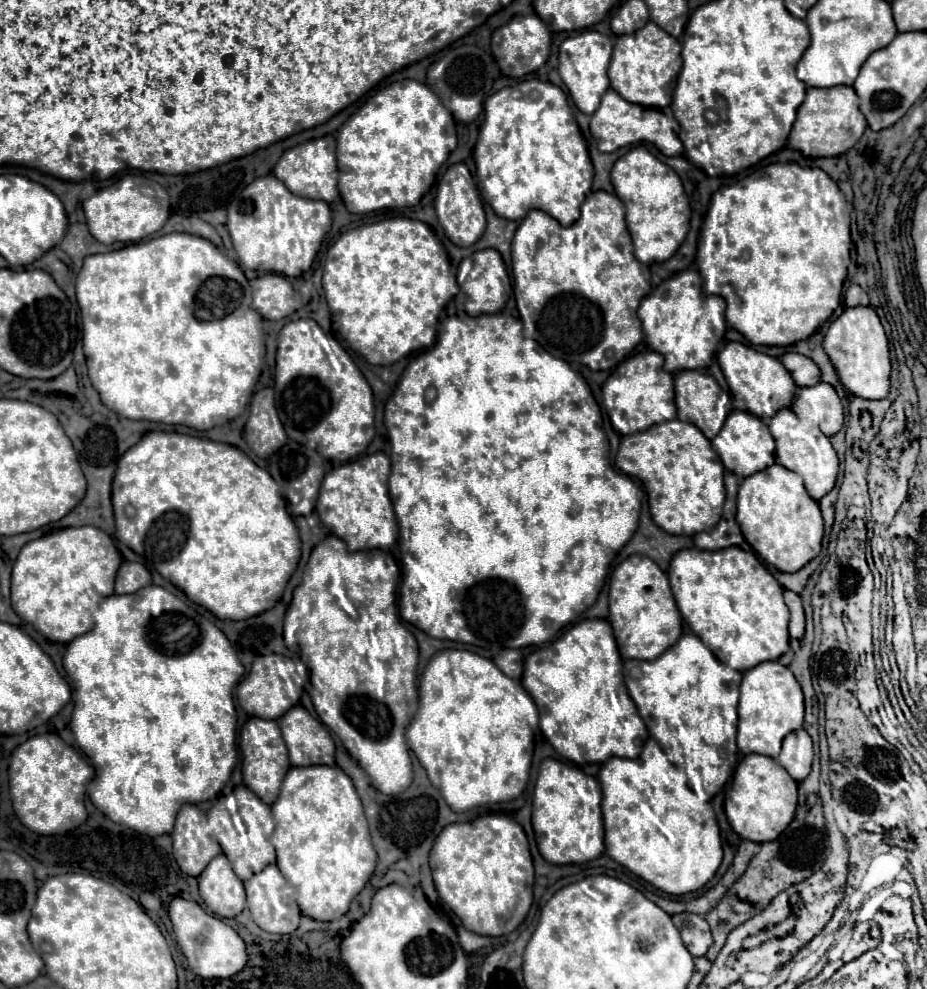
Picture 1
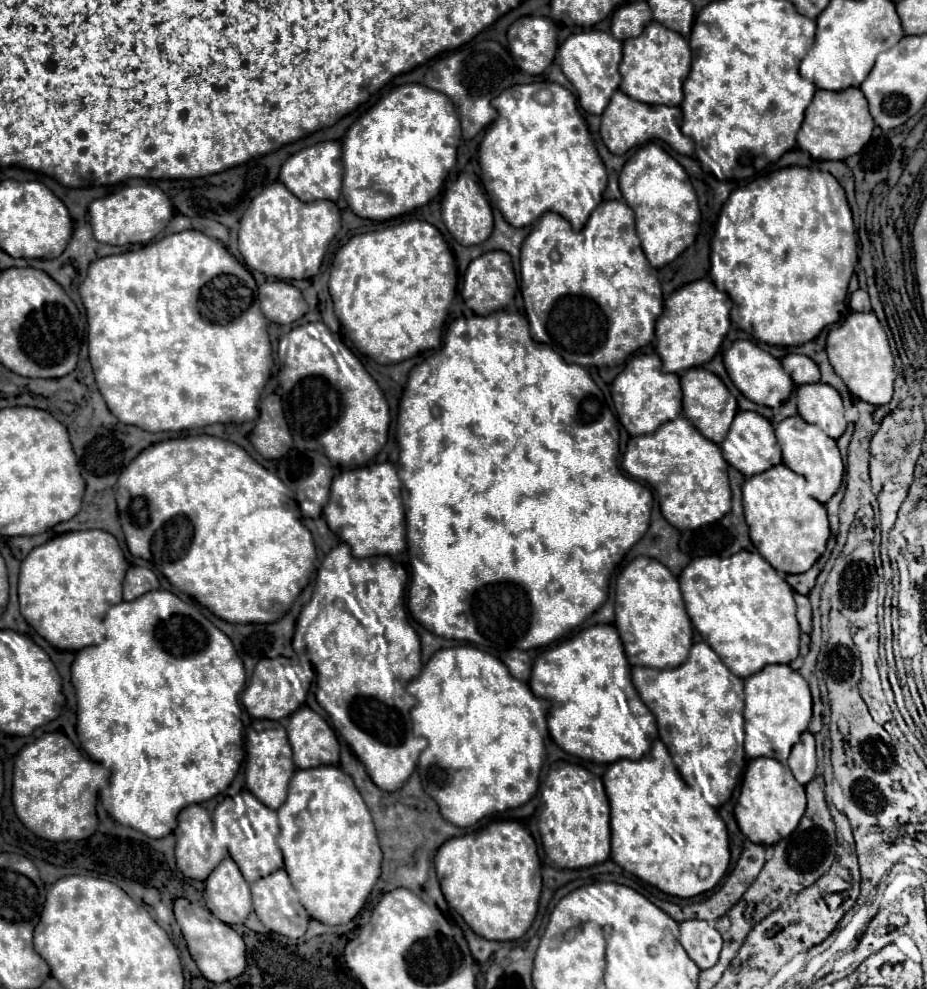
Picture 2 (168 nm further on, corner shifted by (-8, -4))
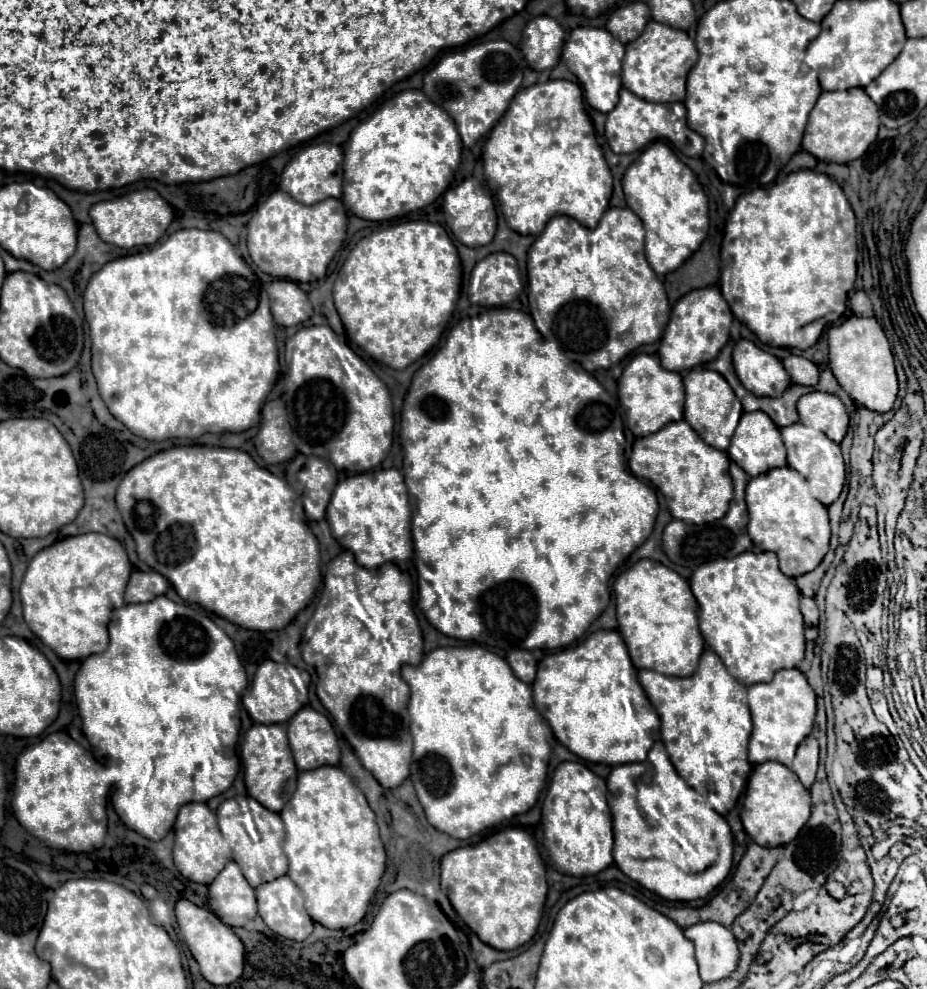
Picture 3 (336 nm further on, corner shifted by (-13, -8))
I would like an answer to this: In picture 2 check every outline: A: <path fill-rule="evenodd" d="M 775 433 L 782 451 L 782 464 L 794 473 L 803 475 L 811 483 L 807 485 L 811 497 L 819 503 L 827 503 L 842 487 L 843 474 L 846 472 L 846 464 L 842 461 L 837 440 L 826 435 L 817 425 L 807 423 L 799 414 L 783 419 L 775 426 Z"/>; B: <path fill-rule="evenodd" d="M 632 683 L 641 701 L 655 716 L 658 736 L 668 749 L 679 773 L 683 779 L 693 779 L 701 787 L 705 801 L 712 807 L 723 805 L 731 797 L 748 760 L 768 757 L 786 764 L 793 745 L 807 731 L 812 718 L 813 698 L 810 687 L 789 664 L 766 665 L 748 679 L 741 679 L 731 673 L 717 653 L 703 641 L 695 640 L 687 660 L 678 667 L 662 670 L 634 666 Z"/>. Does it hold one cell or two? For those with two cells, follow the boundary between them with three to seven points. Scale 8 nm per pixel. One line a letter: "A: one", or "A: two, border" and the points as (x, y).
A: one
B: two, border (744, 679), (743, 749), (748, 759)

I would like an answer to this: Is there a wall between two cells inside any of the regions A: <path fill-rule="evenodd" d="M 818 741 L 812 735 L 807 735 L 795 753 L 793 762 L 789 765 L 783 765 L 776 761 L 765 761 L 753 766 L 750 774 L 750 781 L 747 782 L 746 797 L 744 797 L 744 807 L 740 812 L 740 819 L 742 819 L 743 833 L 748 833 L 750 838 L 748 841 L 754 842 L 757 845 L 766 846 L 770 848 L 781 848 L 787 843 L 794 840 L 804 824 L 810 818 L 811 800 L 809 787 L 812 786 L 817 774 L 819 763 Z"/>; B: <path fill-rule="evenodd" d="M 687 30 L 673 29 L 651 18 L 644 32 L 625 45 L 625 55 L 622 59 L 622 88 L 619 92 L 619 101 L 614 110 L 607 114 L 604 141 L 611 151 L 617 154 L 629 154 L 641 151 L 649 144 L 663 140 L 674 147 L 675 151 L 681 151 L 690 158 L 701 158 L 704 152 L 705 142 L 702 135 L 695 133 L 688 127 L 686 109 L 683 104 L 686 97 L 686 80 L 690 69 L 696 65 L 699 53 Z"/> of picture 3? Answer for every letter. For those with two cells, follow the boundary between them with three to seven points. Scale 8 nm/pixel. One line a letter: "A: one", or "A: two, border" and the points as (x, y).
A: two, border (789, 766), (797, 778), (808, 788)
B: two, border (623, 87), (646, 100), (654, 102), (682, 102)

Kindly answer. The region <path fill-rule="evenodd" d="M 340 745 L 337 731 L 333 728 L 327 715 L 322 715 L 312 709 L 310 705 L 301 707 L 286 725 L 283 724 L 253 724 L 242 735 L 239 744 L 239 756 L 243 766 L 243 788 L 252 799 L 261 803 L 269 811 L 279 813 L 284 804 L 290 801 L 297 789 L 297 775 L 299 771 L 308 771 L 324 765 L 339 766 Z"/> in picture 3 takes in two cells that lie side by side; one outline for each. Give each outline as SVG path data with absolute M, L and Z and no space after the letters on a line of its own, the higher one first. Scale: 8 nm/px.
M306 705L287 721L286 730L290 750L299 771L308 771L324 765L339 766L339 736L327 715L322 715L310 705Z
M253 724L240 739L239 756L244 769L245 793L269 811L279 813L297 789L299 772L290 750L286 725Z

